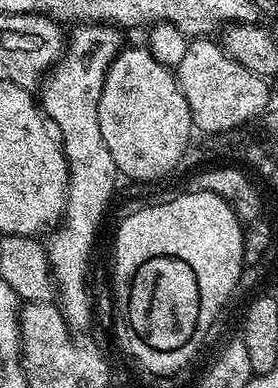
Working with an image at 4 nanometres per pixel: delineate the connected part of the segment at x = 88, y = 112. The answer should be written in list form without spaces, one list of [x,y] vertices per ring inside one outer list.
[[[81,23],[74,29],[77,30],[73,34],[68,34],[60,61],[39,82],[39,105],[55,129],[57,124],[56,132],[63,138],[65,161],[69,164],[69,196],[65,198],[65,211],[59,224],[48,234],[49,241],[44,242],[44,247],[49,256],[49,268],[53,270],[55,297],[61,313],[70,330],[78,331],[87,328],[93,317],[93,305],[89,302],[89,256],[93,253],[97,224],[104,219],[105,208],[113,197],[113,177],[118,176],[115,159],[111,159],[111,151],[107,151],[107,143],[103,143],[103,134],[99,132],[99,95],[103,95],[105,72],[123,48],[123,33],[117,26],[108,23]]]

